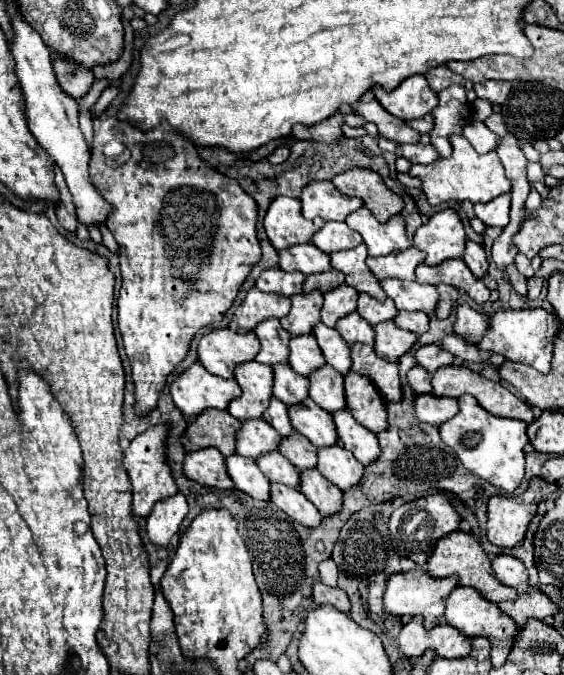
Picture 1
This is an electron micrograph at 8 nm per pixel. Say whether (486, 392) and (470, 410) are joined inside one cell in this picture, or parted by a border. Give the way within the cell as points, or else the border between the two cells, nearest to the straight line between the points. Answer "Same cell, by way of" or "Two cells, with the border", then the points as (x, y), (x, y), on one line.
Two cells, with the border (458, 399), (465, 394), (472, 394), (487, 412), (495, 416), (522, 420), (528, 425)

